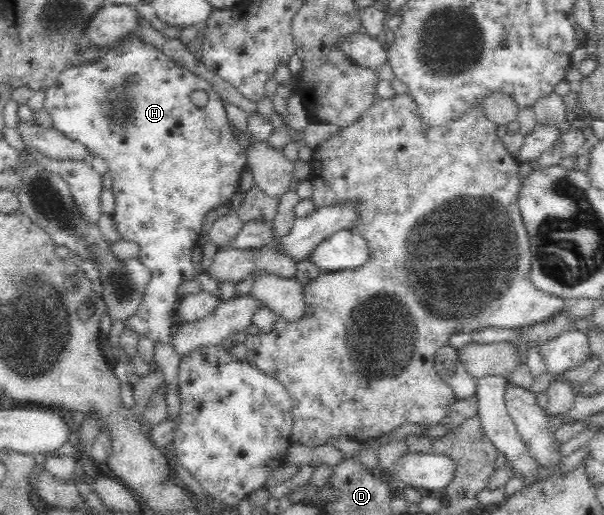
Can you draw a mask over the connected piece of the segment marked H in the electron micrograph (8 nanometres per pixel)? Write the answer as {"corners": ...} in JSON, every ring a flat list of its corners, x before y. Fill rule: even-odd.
{"corners":[[134,34,134,36,130,37,127,41,120,43,119,47,106,48,105,56,99,58,97,61,66,69,57,78,56,82,45,90,44,110,50,114,53,120,53,126,58,132,65,134,66,137,73,139,74,141,84,144,93,156,101,156,106,161,108,166,107,172,112,177,111,190,115,196,115,205,111,213,112,222,114,222,116,232,118,232,123,241,130,241,138,245,139,254,137,259,140,261,140,264,144,266,144,269,150,273,150,278,148,278,145,288,142,288,144,289,144,292,142,292,142,302,140,302,140,306,134,310,134,314,130,314,130,316,124,320,124,330,131,330,138,334,139,337,146,337,154,343,158,370,162,374,163,383,166,385,166,393,164,396,168,402,170,418,176,417,179,415,181,406,180,384,178,383,181,359,173,353,169,341,170,334,176,322,175,315,179,303,177,289,185,280,194,279,197,272,194,269,194,262,192,262,192,250,197,246,196,241,203,230,202,225,205,216,211,210,229,204,230,198,239,191,240,177,242,172,247,168,249,154,240,144,238,144,238,138,232,133,232,128,230,128,230,125,227,122,224,103,219,98,218,92,213,86,200,78,200,76,178,66,169,55,165,55,159,48,155,49,152,45,146,45,139,34],[196,90,204,90,208,95,208,101,203,108,197,107,196,104,192,102,192,94,194,94]]}

